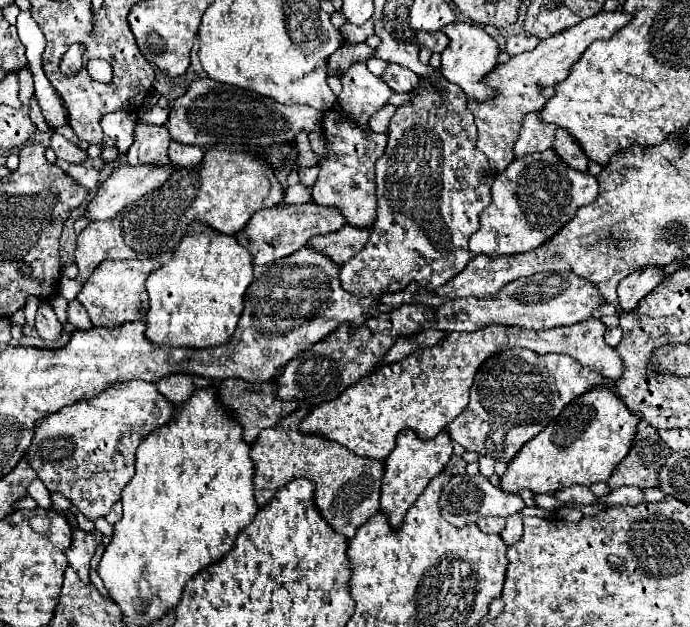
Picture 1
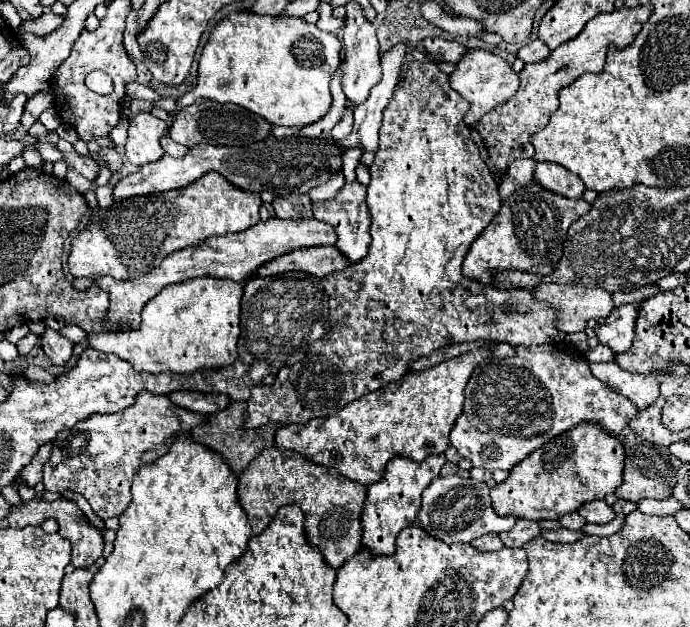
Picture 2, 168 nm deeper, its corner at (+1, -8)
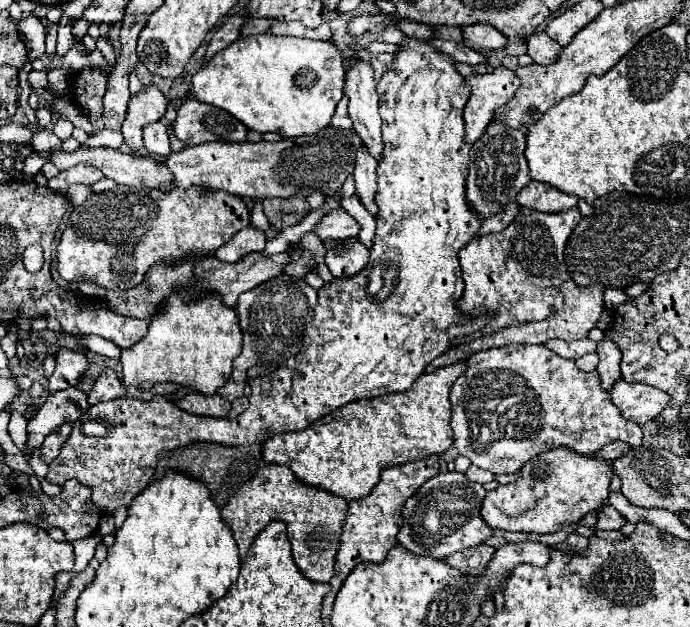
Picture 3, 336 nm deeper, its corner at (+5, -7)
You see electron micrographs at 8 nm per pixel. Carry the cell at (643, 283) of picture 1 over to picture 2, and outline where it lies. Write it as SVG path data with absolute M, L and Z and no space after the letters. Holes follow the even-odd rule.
M626 304L620 308L614 308L612 314L606 316L604 324L598 324L594 328L596 338L602 346L608 346L614 356L626 352L632 346L634 340L634 320L640 304Z

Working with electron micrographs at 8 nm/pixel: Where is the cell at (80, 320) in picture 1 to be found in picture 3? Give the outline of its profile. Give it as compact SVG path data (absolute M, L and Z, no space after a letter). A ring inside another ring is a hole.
M172 293L168 297L168 305L152 315L148 333L142 341L122 349L122 383L146 389L146 385L170 381L192 387L204 395L212 395L228 381L232 361L240 355L240 349L242 333L238 315L232 307L224 305L218 293L202 293L192 301L180 301L180 297Z

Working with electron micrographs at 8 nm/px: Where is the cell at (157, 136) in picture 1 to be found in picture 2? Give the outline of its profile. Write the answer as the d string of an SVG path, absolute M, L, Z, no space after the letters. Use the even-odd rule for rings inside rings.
M150 112L136 114L128 124L128 142L124 152L126 158L136 166L160 160L164 156L160 136L164 134L168 134L168 126L160 118L152 116Z

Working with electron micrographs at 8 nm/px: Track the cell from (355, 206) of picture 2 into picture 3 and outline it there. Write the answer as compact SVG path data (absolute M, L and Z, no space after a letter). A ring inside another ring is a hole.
M350 237L344 241L344 245L336 245L336 249L330 249L326 253L326 265L336 279L342 279L364 269L368 263L368 255L368 247L362 245L358 237Z

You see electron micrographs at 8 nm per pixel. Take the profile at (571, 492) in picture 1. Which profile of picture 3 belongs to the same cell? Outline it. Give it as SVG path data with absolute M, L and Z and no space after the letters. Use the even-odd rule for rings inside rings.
M602 505L596 513L596 525L594 529L604 529L604 531L614 531L624 525L626 519L612 507L612 505Z

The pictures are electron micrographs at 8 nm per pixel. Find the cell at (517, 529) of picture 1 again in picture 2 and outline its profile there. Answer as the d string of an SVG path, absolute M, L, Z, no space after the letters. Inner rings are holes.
M516 520L516 524L514 524L512 530L500 534L500 540L508 548L522 548L526 542L530 542L532 538L538 538L540 534L542 534L542 530L540 530L540 526L536 522Z

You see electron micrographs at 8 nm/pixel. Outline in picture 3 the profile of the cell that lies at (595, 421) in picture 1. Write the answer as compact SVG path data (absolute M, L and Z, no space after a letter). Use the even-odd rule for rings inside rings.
M550 449L540 453L540 457L532 457L532 461L518 471L514 483L488 491L480 513L492 529L556 533L564 525L578 523L586 513L596 511L608 499L612 475L612 465L596 461L594 455L572 453L572 449Z

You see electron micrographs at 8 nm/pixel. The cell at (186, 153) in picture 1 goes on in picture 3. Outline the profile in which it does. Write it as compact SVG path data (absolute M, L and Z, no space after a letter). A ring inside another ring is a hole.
M156 121L156 123L150 123L150 125L144 127L144 147L152 155L160 155L160 157L166 157L166 155L172 153L170 139L168 139L164 123Z

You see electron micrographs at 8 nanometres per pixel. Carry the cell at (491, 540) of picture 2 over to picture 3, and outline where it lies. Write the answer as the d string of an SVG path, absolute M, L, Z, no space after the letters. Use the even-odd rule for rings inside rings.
M482 543L472 549L462 549L460 553L452 553L452 557L448 557L446 561L464 575L482 575L486 569L486 563L492 559L494 551L496 549Z

